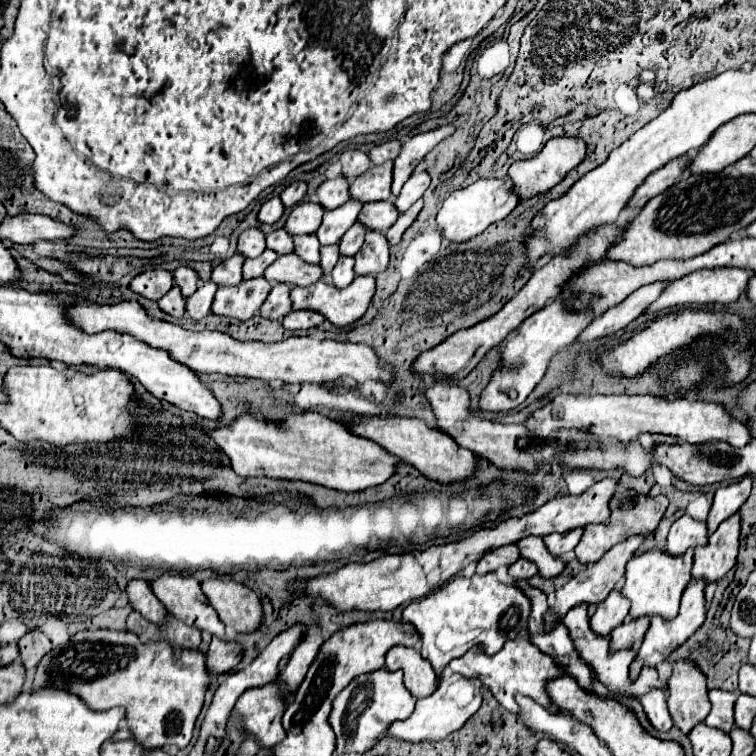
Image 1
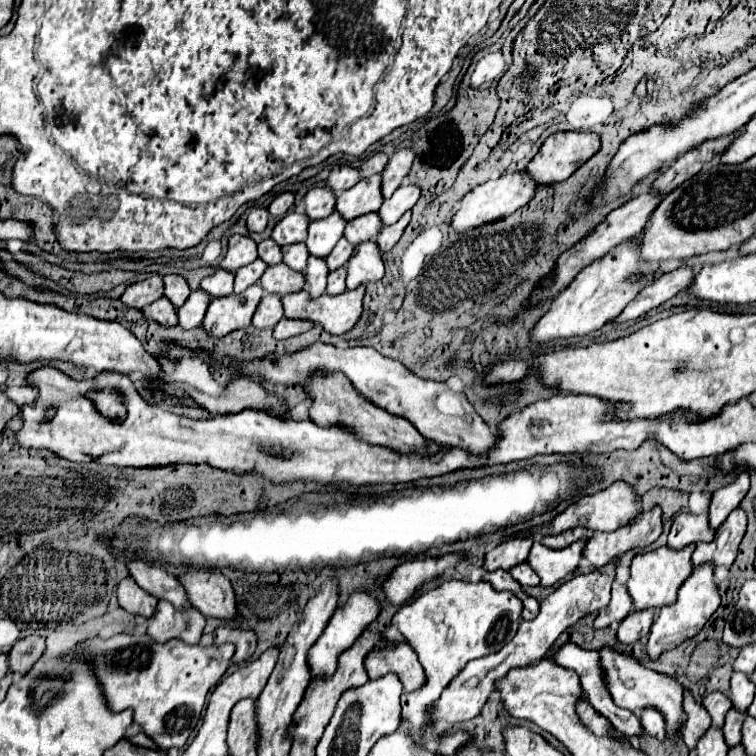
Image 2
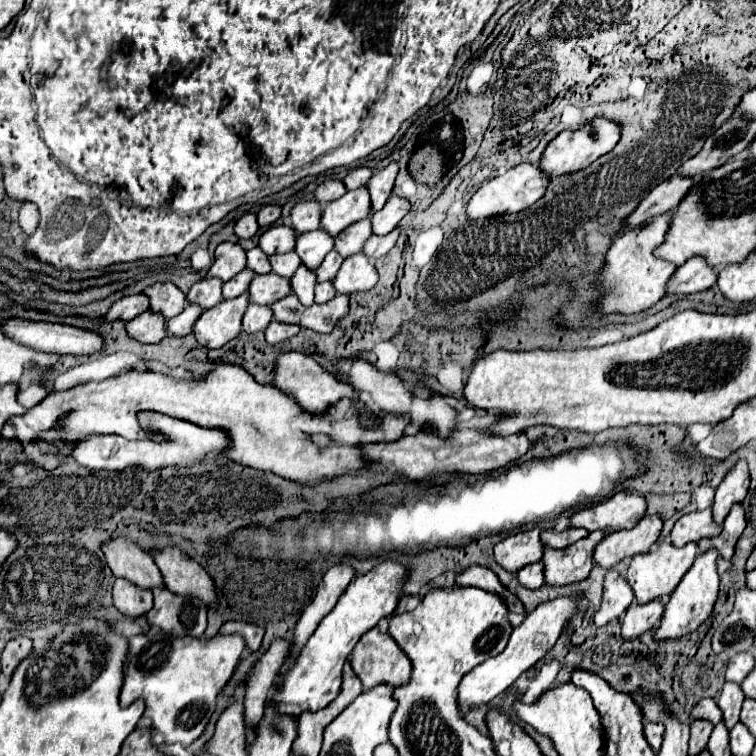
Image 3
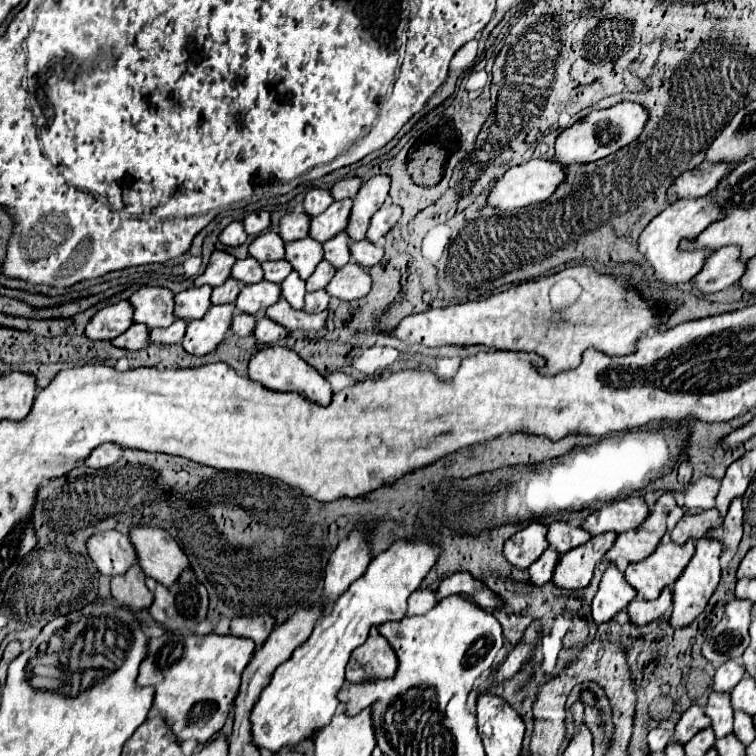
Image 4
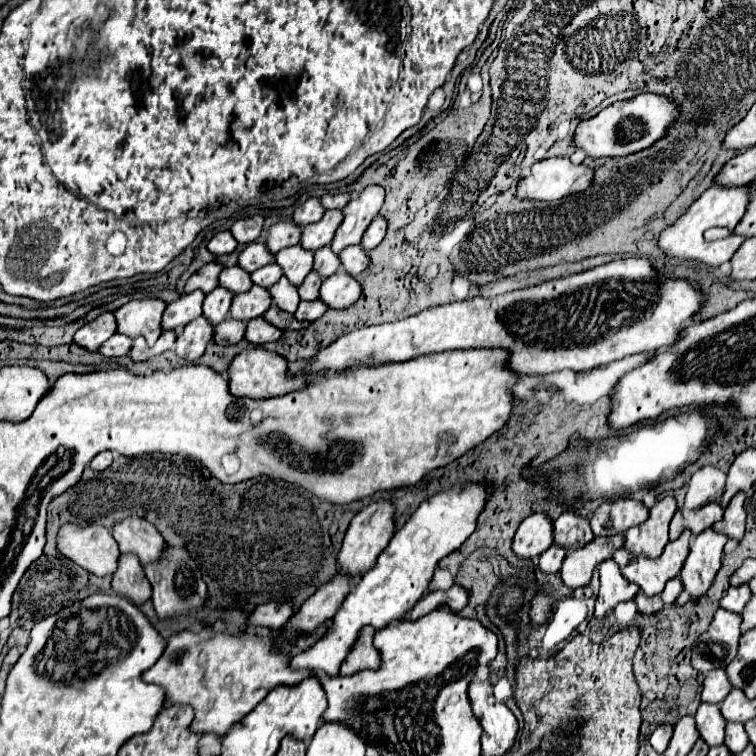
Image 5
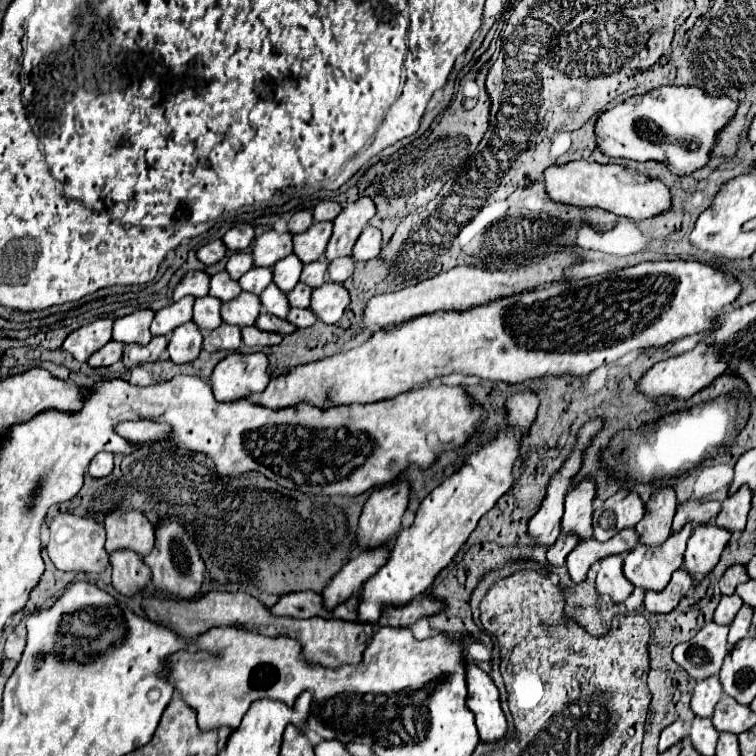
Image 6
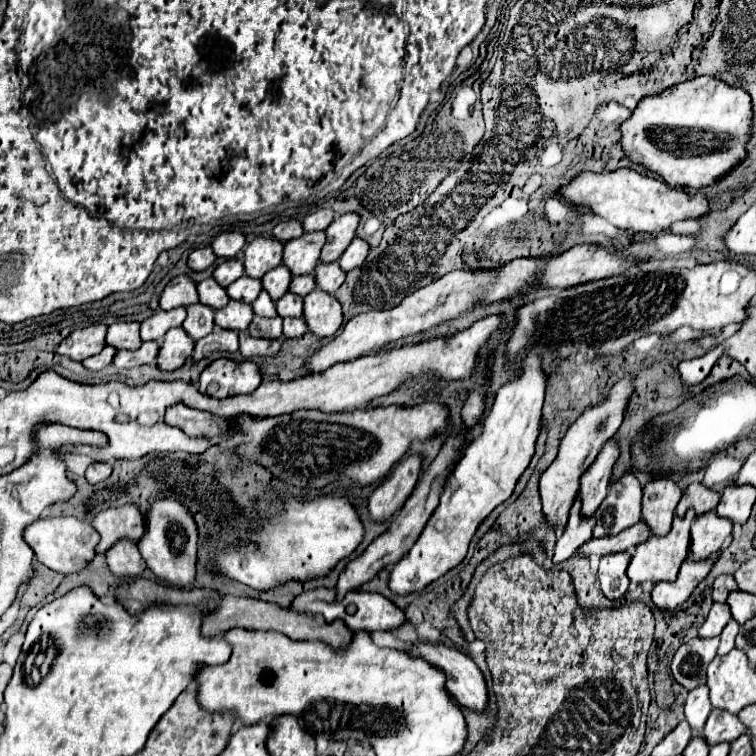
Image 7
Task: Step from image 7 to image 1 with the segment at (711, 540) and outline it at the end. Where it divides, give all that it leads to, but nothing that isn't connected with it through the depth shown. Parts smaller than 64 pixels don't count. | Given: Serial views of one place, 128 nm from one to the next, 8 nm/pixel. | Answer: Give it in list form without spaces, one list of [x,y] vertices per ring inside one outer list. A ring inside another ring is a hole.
[[[694,580],[686,590],[684,590],[684,596],[682,596],[682,602],[680,602],[680,612],[674,620],[660,620],[660,618],[652,618],[650,622],[650,628],[644,636],[644,642],[638,650],[638,656],[634,658],[632,662],[632,670],[630,670],[630,678],[636,680],[642,672],[644,666],[658,666],[662,664],[678,646],[682,646],[682,642],[686,642],[704,622],[706,618],[706,610],[704,610],[704,580]]]

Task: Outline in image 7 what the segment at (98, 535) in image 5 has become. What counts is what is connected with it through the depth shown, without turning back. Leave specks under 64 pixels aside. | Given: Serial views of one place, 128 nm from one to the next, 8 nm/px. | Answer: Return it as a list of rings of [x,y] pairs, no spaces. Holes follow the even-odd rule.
[[[58,516],[58,518],[40,518],[24,530],[24,538],[32,546],[36,558],[54,572],[70,574],[84,570],[96,556],[96,544],[100,540],[94,526],[86,520],[78,520],[74,516]]]

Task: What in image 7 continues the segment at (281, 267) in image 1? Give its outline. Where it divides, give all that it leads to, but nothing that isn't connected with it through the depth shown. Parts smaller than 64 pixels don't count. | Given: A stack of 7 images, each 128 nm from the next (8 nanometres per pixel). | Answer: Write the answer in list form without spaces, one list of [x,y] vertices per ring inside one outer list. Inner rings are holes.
[[[230,300],[228,306],[216,310],[216,324],[220,328],[228,328],[228,330],[248,330],[248,324],[252,322],[254,312],[252,306],[240,300]]]

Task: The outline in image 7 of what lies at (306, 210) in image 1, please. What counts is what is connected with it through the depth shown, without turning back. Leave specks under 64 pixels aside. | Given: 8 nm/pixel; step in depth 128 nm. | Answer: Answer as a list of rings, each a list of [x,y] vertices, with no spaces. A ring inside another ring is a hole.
[[[236,258],[224,260],[224,262],[218,264],[218,268],[214,270],[214,278],[216,278],[218,284],[222,284],[222,286],[232,284],[232,282],[238,280],[242,274],[244,274],[244,264],[242,264],[240,260],[236,260]]]

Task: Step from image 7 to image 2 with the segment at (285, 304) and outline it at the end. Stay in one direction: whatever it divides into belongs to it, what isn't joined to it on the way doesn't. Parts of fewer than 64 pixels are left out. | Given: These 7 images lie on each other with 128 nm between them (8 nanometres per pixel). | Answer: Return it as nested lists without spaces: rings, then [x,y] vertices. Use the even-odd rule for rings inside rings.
[[[342,236],[342,240],[336,244],[336,248],[334,248],[334,250],[328,254],[328,258],[326,258],[328,268],[330,268],[330,270],[336,270],[336,268],[344,266],[344,264],[350,260],[352,252],[354,252],[354,244],[350,244],[350,242]]]

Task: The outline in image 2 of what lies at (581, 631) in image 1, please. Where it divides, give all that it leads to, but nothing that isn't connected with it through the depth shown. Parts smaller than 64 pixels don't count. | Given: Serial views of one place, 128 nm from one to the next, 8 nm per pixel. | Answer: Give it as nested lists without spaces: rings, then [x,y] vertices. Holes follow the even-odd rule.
[[[610,646],[598,648],[598,654],[600,654],[600,670],[604,674],[604,682],[610,690],[612,700],[620,708],[626,708],[626,710],[632,710],[632,712],[638,712],[646,706],[654,706],[666,718],[666,734],[676,736],[678,730],[680,730],[680,724],[684,722],[684,712],[682,712],[682,692],[684,692],[684,688],[680,686],[680,682],[666,676],[666,674],[662,674],[662,672],[648,670],[634,656],[616,652]]]

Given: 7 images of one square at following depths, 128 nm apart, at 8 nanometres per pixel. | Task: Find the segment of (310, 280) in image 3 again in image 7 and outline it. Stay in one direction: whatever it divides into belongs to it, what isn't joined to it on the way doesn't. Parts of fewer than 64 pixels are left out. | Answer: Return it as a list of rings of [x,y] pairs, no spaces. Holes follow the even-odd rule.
[[[266,290],[260,292],[260,296],[256,298],[256,302],[252,302],[252,308],[256,312],[256,316],[264,316],[264,318],[276,318],[276,302],[268,296]]]

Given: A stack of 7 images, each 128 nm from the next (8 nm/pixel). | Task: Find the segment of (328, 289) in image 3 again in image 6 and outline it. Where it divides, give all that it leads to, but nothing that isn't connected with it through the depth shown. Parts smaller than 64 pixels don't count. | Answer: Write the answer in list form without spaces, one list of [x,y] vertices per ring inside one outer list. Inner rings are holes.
[[[292,308],[286,320],[298,328],[308,328],[318,320],[318,316],[314,312],[310,312],[310,308]]]

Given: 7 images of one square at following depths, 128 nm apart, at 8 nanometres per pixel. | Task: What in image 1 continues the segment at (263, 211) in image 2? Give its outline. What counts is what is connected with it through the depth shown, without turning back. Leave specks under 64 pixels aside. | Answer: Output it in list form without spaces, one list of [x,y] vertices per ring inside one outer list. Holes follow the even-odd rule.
[[[274,196],[274,198],[270,198],[268,202],[262,204],[262,208],[258,212],[258,218],[260,218],[260,222],[272,224],[272,222],[280,220],[282,214],[284,214],[284,204],[280,202],[280,196]]]

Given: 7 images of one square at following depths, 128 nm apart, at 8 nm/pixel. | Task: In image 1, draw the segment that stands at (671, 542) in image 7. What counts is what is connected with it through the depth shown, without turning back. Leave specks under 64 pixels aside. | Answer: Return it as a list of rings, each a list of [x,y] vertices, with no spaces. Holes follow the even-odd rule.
[[[648,550],[640,556],[634,556],[626,564],[626,584],[620,590],[620,594],[624,594],[624,598],[632,602],[630,616],[632,618],[660,616],[664,620],[672,620],[678,612],[682,592],[688,586],[692,562],[694,562],[694,550],[688,550],[684,556],[670,556],[668,552],[660,550]]]

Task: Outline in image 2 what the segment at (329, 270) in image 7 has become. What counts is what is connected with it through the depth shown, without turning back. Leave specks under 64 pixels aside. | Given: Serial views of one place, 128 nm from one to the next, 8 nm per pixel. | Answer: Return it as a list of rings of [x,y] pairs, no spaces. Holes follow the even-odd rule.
[[[408,210],[406,214],[402,214],[402,218],[400,218],[398,222],[394,222],[394,224],[390,224],[390,226],[384,226],[384,228],[380,230],[376,242],[378,242],[378,246],[380,246],[382,252],[388,252],[388,250],[400,240],[400,236],[402,236],[404,228],[408,226],[410,218],[412,218],[412,212]]]

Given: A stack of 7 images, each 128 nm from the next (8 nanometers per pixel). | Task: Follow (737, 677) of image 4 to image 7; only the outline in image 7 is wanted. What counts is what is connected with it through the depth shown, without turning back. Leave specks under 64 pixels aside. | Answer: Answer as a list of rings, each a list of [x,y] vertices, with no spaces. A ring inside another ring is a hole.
[[[700,686],[700,688],[690,690],[688,696],[686,696],[686,706],[684,706],[686,720],[692,726],[692,730],[696,730],[696,732],[702,732],[702,728],[706,724],[706,718],[712,710],[708,692],[710,692],[708,686]]]

